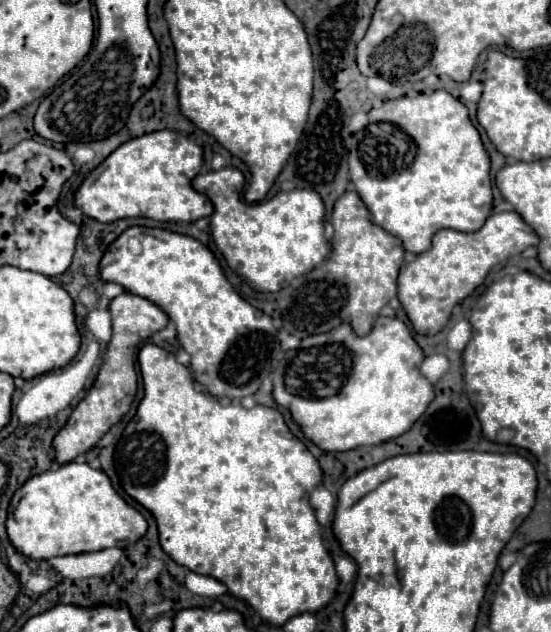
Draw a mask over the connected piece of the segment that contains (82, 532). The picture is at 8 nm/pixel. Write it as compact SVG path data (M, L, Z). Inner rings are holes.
M68 462L58 466L56 470L42 472L32 476L12 498L8 508L8 522L6 522L8 538L18 552L30 556L34 560L46 560L52 556L66 556L66 554L82 554L82 552L96 552L110 546L116 546L122 540L136 542L140 540L146 530L146 518L114 490L106 472L92 468L88 462Z

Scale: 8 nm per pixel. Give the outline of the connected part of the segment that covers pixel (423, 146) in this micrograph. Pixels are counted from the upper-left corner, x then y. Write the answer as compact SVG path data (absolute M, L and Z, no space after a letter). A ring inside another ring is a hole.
M436 90L416 98L386 100L382 106L370 110L370 124L364 128L364 138L350 152L350 178L372 212L372 222L388 234L402 240L404 248L422 254L430 248L432 236L442 228L458 232L476 232L492 214L492 182L490 182L490 156L484 148L480 132L474 128L468 108L448 94Z

